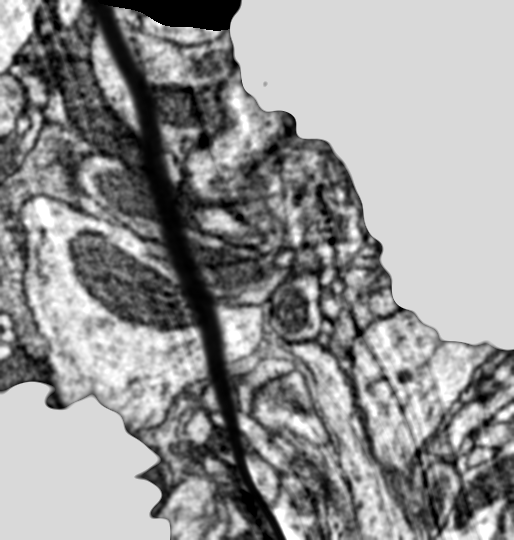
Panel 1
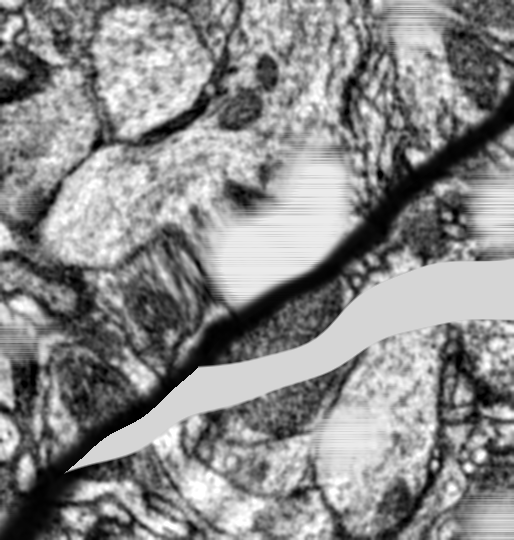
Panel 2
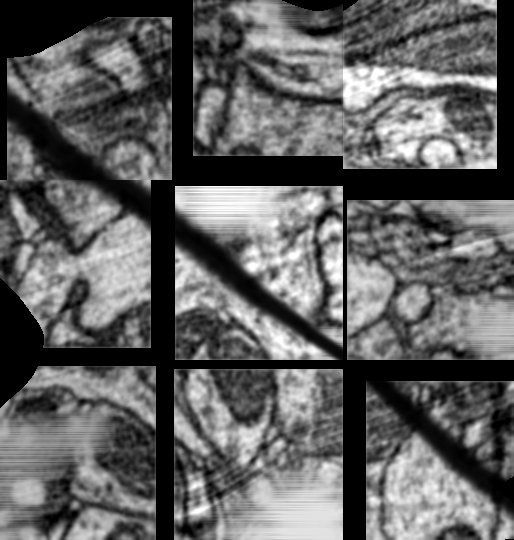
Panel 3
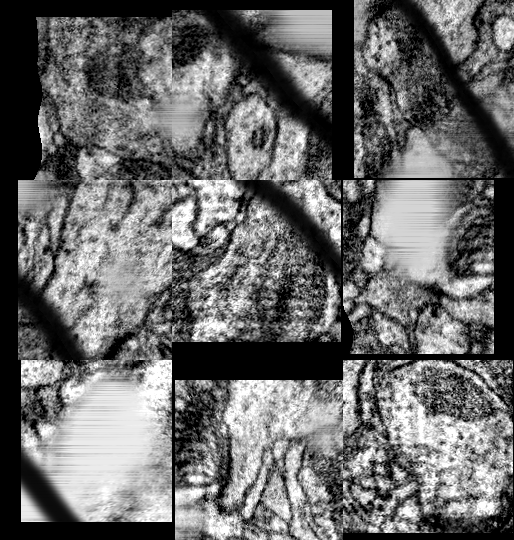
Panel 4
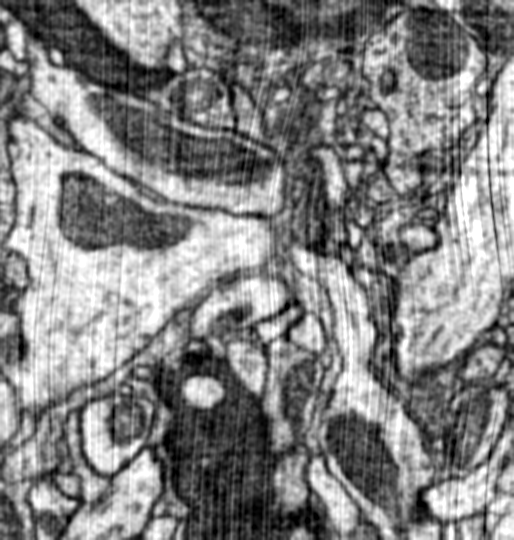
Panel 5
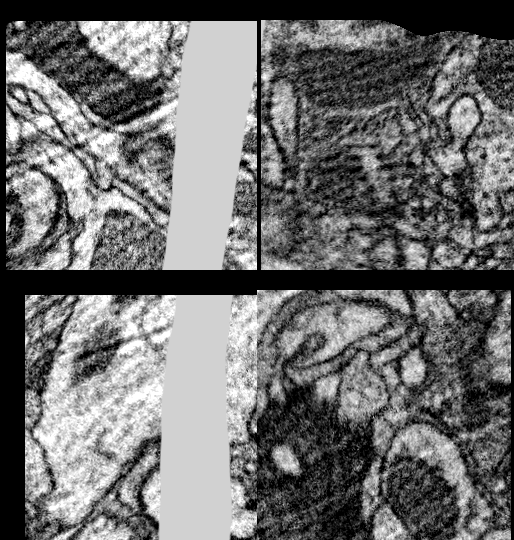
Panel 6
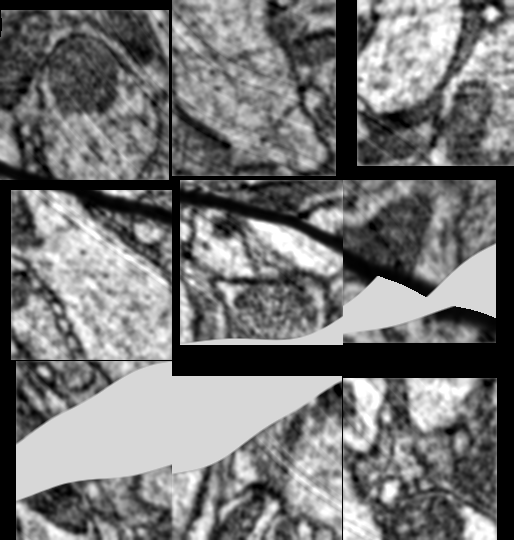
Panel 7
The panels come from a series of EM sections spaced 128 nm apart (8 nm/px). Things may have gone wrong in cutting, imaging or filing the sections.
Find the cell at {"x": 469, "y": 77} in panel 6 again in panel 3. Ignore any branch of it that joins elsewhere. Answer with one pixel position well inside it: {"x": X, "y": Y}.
{"x": 487, "y": 134}

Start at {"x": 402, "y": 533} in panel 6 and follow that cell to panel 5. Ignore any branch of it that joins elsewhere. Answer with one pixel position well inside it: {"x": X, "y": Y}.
{"x": 343, "y": 513}

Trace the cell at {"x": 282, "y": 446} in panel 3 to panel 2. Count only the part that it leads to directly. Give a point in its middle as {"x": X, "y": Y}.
{"x": 196, "y": 422}

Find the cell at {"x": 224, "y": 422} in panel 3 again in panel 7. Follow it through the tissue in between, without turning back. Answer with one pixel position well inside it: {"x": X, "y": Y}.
{"x": 355, "y": 395}

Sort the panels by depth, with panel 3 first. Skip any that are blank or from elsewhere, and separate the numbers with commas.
3, 2, 4, 7, 1, 5, 6

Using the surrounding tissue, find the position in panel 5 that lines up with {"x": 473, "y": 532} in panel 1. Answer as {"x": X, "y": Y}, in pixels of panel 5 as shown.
{"x": 509, "y": 479}

